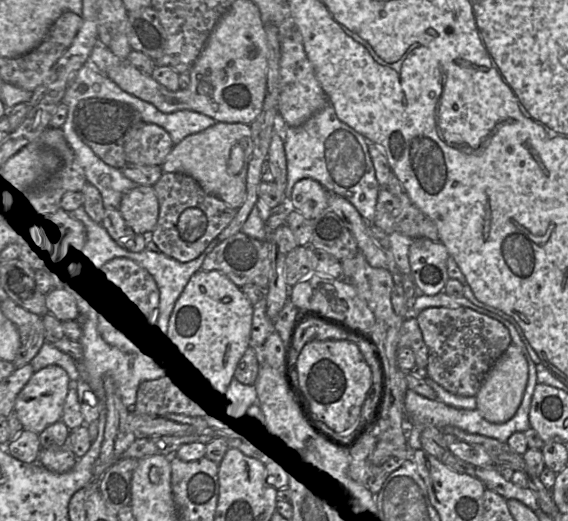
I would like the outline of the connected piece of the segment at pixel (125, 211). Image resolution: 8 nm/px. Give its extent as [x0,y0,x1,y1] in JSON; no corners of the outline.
[119,186,159,240]

